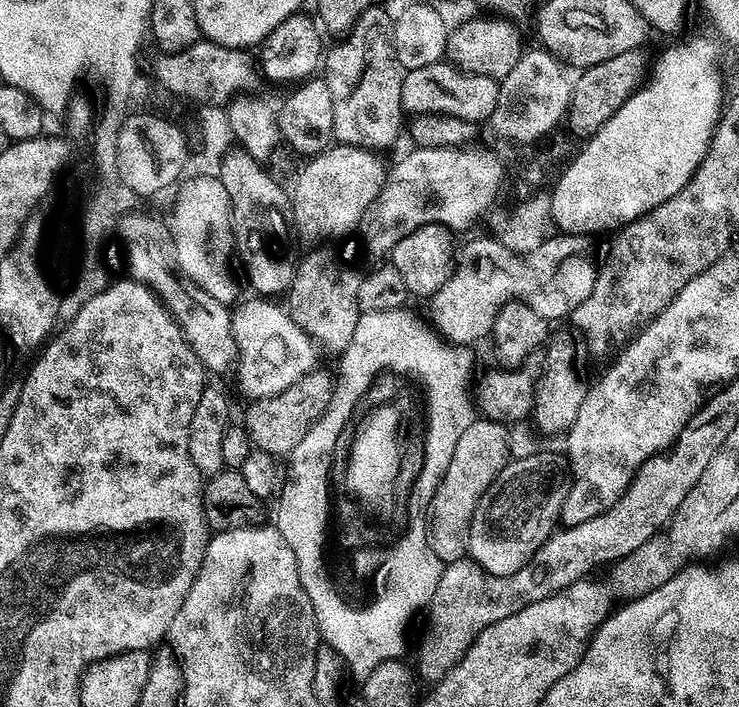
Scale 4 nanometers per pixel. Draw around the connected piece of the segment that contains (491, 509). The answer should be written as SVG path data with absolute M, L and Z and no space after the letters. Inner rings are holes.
M526 454L518 455L517 460L515 457L514 462L509 463L508 467L498 474L498 478L494 478L494 482L486 490L486 494L482 494L474 510L468 535L468 556L495 576L509 576L522 570L525 562L557 531L568 486L566 472L556 472L556 476L552 476L552 464L544 464L544 460L532 460L532 464L528 464Z

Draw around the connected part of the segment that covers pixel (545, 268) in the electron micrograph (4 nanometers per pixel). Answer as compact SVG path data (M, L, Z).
M491 234L476 236L463 245L459 245L456 253L456 266L452 269L452 276L442 286L442 290L435 292L430 298L432 304L432 320L436 323L435 331L445 341L456 346L476 346L480 339L487 337L492 331L492 323L498 310L508 300L521 300L534 310L542 319L555 322L571 317L572 312L590 298L590 290L594 290L594 278L598 267L597 261L592 261L592 243L587 236L570 236L555 234L544 242L536 252L520 255L514 250L508 250Z

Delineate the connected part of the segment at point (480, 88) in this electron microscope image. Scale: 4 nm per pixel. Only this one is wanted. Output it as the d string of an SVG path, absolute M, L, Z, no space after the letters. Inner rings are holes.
M439 62L405 71L402 75L400 107L405 113L438 112L463 120L487 121L494 106L498 106L500 81L486 78L486 74L470 74L451 62Z

